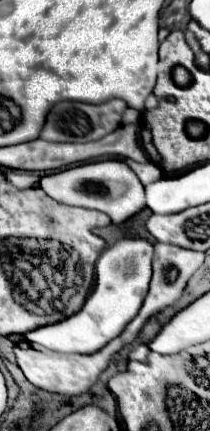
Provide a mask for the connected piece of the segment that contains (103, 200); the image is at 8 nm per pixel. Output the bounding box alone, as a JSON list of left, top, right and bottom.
[40,159,146,223]

